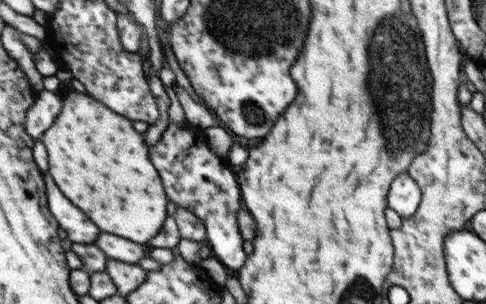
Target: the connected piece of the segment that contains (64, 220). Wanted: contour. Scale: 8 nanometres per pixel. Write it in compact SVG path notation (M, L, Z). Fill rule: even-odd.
M46 173L47 207L63 229L68 233L72 243L93 244L99 235L99 229L87 219L87 215L77 209L65 195L55 187L51 175Z

